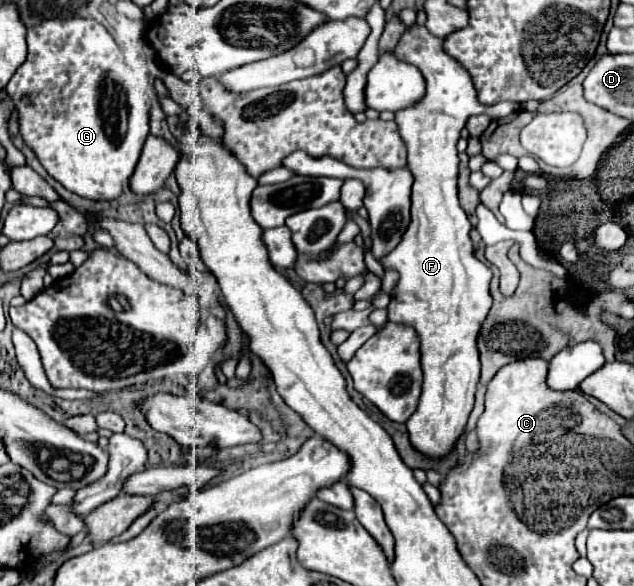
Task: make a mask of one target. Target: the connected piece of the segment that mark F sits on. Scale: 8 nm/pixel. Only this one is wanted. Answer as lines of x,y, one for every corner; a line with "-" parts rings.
409,26
399,44
395,46
395,56
399,60
405,60
409,64
415,64
423,78
427,80
427,96
405,110
395,112
395,122
399,124
399,134
403,142
407,144
407,166
415,176
413,194
411,194
411,224
405,230
401,242
395,250
391,250
387,256
383,256
381,264
383,268
391,268
399,274
399,280
391,292
391,304
387,308
389,322
405,322
413,324
421,338
421,366
423,366
423,394
419,400
419,406
415,414
407,420
409,440
411,446
431,458
441,460
445,458
453,446
457,444
459,436
465,430
467,418
475,404
475,390
479,382
479,350
477,350
477,336
483,320
487,318
487,312
491,310
491,294
489,294
489,280
493,272
475,258
473,244
469,238
469,218
459,206
457,198
457,140
459,132
463,130
467,118
471,114
487,114
489,118
503,118
511,112
519,110
519,104
515,102
499,102
493,106
483,106
477,100
477,92
473,88
471,76
451,58
443,52
443,40
433,36
425,26

